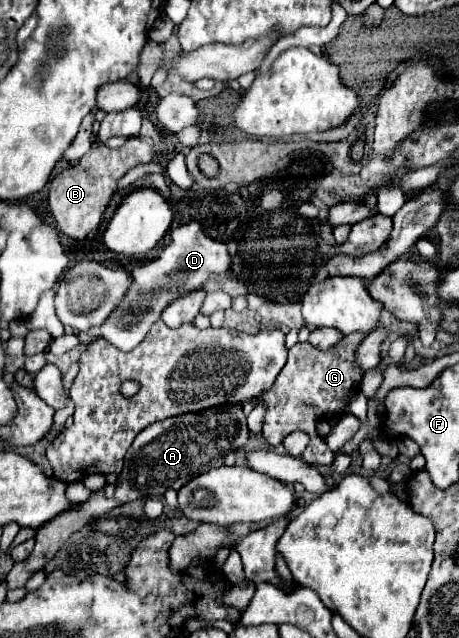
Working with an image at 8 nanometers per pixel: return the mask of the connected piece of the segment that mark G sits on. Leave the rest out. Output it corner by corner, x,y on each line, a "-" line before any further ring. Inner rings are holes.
351,333
341,339
339,345
333,345
327,351
315,349
309,343
297,343
289,349
287,365
281,369
275,385
263,395
263,403
267,405
265,423
263,423
263,437
269,445
279,445
291,431
309,433
311,443
307,445
303,459
311,465
331,465
335,455
317,435
315,423
325,419
327,415
341,413
347,405
347,395
351,397
357,393
363,371
355,363
355,349
363,341
363,333
-
315,405
315,407
313,407

